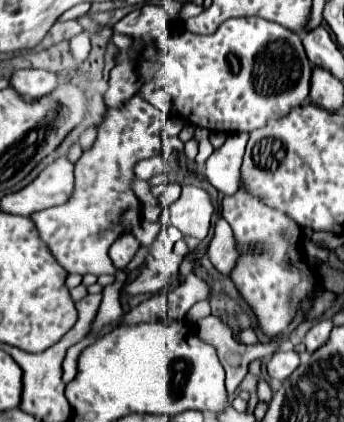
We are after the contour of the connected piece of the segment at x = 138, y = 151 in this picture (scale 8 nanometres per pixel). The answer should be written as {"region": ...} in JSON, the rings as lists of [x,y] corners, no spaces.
{"region":[[[139,95],[131,97],[121,107],[109,107],[99,125],[95,143],[83,151],[75,163],[73,197],[69,197],[65,205],[31,215],[41,241],[67,273],[93,273],[97,277],[105,273],[115,275],[117,267],[109,257],[109,247],[117,237],[129,233],[141,219],[149,222],[159,220],[162,209],[155,207],[143,212],[143,203],[133,193],[133,167],[141,159],[161,157],[161,127],[163,113]]]}

